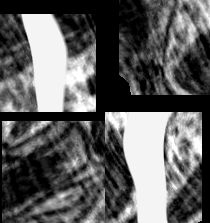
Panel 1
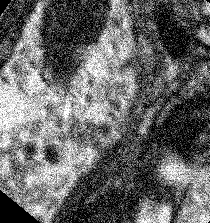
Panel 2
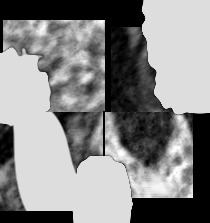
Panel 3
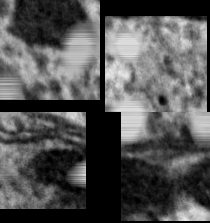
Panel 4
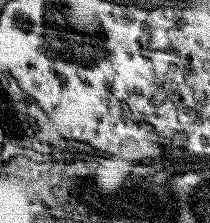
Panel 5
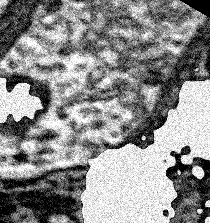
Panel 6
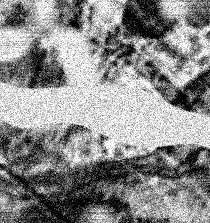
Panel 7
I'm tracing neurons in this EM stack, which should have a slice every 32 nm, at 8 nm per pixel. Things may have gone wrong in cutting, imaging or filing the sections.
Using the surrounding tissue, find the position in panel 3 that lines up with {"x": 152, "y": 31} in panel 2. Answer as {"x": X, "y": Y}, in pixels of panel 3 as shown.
{"x": 77, "y": 123}

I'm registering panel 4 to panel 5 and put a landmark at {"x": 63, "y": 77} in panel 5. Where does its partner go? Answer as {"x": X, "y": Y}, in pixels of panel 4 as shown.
{"x": 41, "y": 58}

